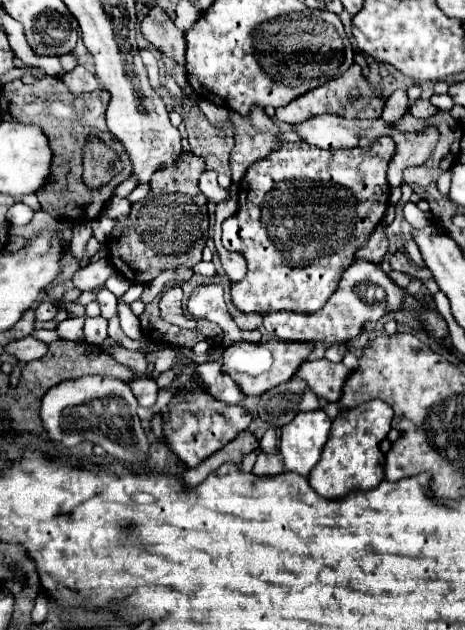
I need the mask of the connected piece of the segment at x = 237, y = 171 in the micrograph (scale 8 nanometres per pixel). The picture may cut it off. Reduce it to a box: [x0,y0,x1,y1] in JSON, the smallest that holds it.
[230,109,282,183]

